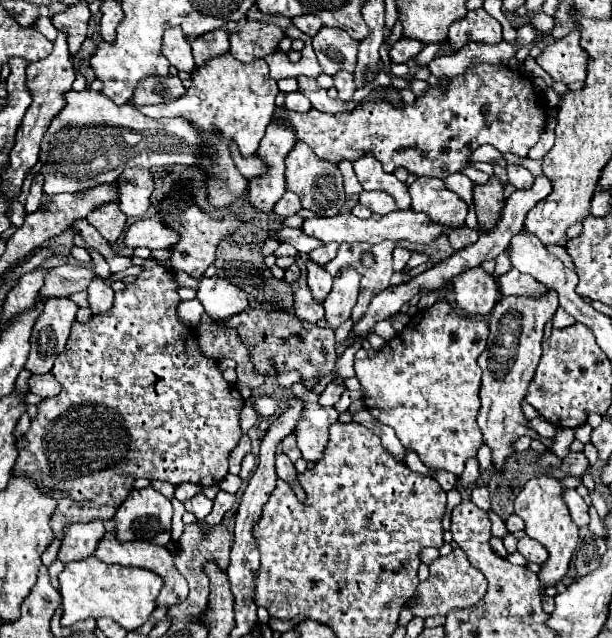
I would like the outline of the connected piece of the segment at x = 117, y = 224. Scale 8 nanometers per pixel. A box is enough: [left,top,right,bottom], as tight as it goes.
[87,203,127,243]

